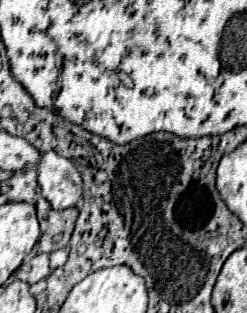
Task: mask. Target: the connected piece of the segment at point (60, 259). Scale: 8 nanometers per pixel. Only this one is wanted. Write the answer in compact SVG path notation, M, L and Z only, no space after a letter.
M66 246L65 248L53 251L49 254L49 260L50 260L50 268L51 270L55 270L66 262L69 254L69 246Z

